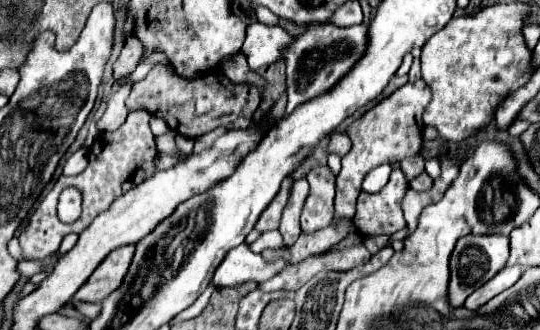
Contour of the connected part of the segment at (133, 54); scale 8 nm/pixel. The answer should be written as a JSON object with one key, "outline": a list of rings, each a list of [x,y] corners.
{"outline":[[[123,47],[119,59],[113,63],[113,77],[133,73],[141,55],[141,47]]]}

